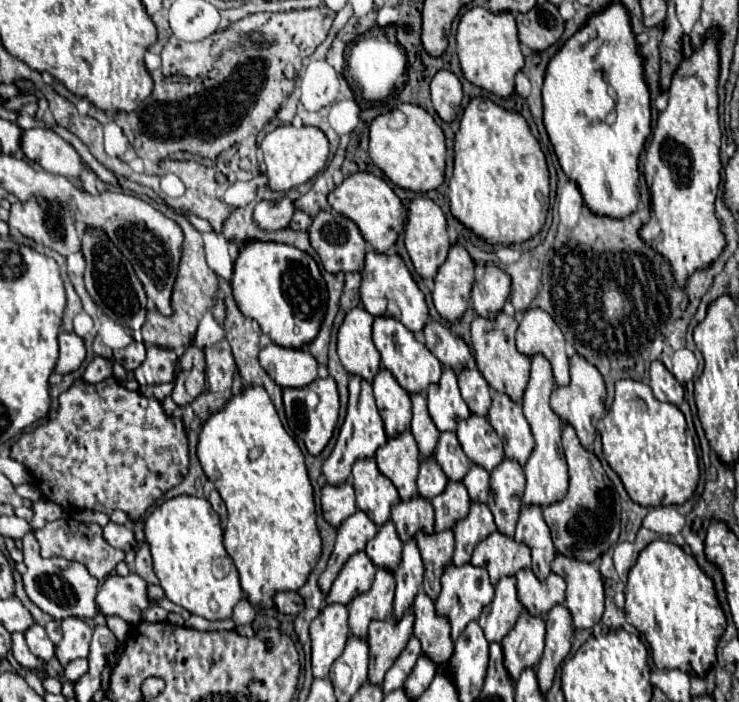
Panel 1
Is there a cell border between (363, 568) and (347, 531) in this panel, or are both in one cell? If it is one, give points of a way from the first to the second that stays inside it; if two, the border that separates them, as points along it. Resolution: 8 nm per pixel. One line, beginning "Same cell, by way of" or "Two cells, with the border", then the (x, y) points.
Two cells, with the border (326, 594), (330, 591), (334, 580), (338, 577), (342, 566), (348, 561), (348, 558), (360, 550), (365, 550)

